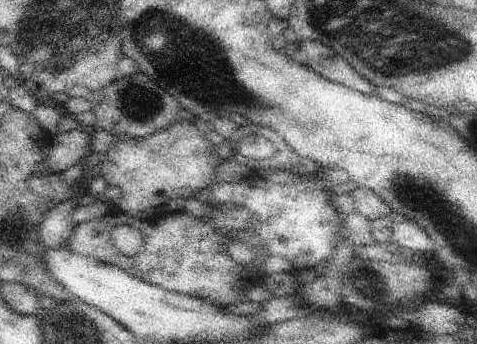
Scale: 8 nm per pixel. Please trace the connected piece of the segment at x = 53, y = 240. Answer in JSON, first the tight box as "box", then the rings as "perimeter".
{"box":[40,201,76,249],"perimeter":[[[64,201],[50,209],[40,225],[40,240],[44,249],[66,246],[74,232],[76,223],[72,220],[72,201]]]}

